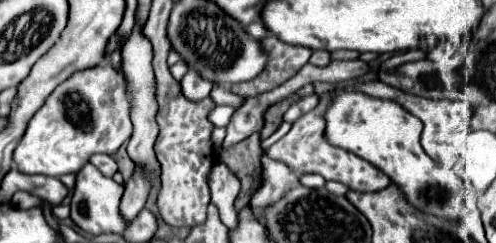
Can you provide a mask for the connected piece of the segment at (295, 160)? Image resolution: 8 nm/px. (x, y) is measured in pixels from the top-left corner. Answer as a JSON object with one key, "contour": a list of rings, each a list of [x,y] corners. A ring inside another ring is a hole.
{"contour":[[[330,93],[320,95],[320,103],[316,109],[312,109],[310,113],[306,113],[304,117],[300,117],[292,129],[280,139],[276,141],[268,153],[274,159],[286,161],[286,165],[290,165],[298,175],[302,173],[318,173],[322,175],[326,181],[338,181],[344,183],[350,189],[356,191],[380,191],[384,187],[388,187],[392,181],[388,175],[384,175],[380,169],[372,169],[372,165],[360,157],[356,157],[354,153],[348,153],[344,149],[332,147],[322,135],[324,135],[324,121],[322,121],[322,109],[326,109],[330,101]]]}

